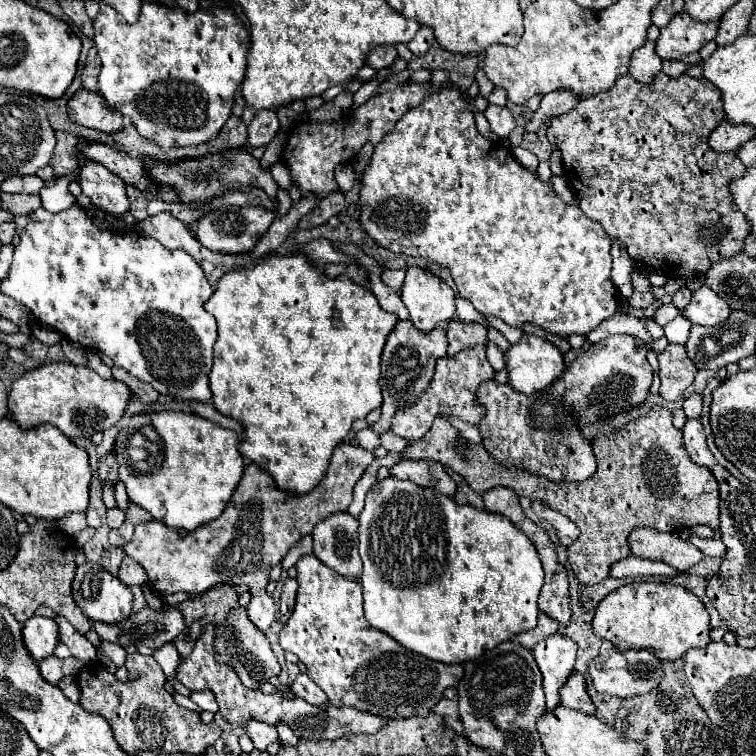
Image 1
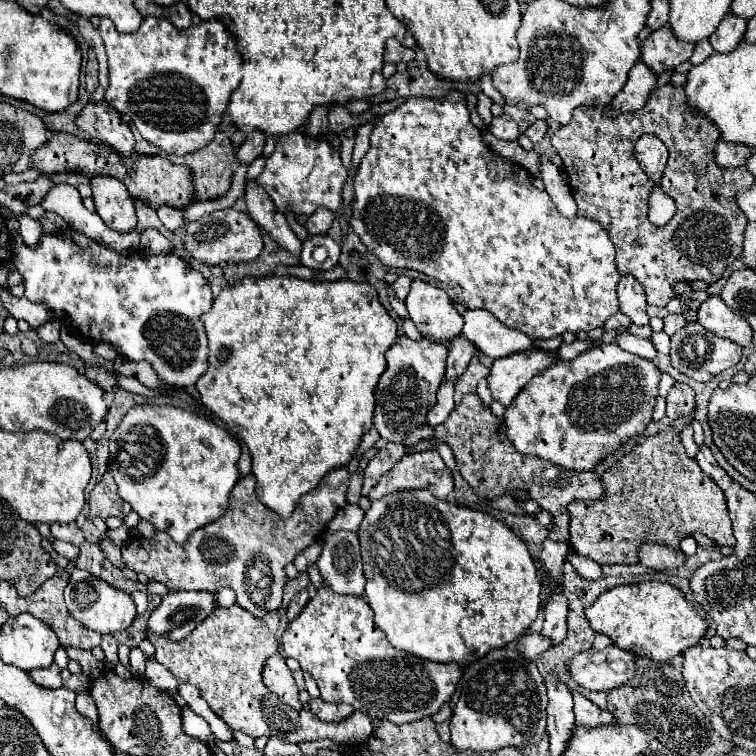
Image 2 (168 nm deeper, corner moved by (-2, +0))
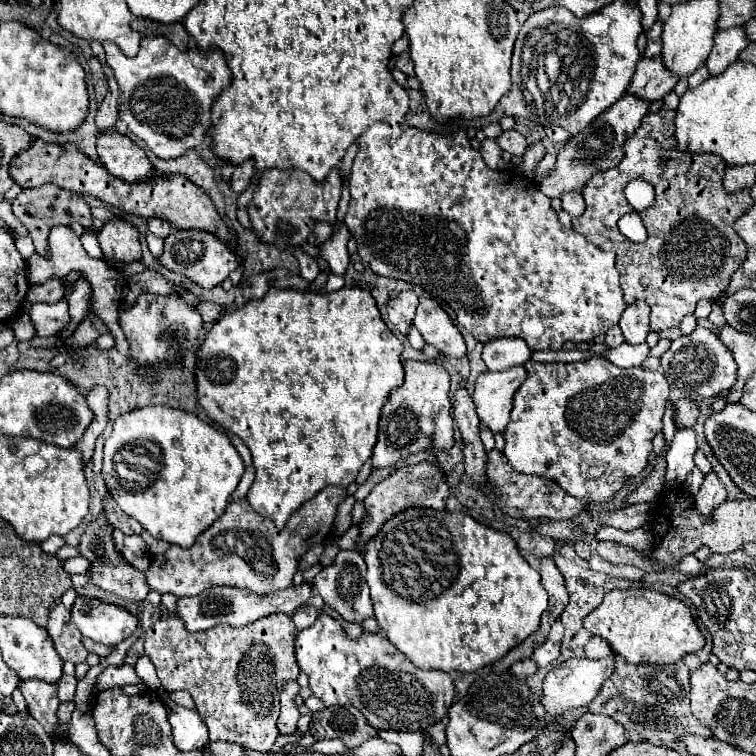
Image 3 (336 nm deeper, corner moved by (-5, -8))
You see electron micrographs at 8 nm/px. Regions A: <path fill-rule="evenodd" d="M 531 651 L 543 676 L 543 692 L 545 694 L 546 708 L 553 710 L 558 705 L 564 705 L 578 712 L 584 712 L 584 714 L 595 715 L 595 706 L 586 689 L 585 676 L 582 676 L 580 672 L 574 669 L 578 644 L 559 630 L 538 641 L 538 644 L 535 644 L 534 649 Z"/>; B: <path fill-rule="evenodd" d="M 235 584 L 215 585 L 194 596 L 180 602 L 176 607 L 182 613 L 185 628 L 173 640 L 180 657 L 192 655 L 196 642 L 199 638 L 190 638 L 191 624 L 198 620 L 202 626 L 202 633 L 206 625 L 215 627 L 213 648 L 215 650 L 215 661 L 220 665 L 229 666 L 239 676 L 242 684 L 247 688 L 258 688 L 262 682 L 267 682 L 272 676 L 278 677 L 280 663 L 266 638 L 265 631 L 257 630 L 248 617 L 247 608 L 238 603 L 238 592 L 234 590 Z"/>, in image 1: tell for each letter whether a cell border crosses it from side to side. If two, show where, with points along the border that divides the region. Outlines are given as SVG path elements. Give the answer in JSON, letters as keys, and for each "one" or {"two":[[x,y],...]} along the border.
{"A":{"two":[[575,669],[560,685],[558,697],[561,704]]},"B":"one"}

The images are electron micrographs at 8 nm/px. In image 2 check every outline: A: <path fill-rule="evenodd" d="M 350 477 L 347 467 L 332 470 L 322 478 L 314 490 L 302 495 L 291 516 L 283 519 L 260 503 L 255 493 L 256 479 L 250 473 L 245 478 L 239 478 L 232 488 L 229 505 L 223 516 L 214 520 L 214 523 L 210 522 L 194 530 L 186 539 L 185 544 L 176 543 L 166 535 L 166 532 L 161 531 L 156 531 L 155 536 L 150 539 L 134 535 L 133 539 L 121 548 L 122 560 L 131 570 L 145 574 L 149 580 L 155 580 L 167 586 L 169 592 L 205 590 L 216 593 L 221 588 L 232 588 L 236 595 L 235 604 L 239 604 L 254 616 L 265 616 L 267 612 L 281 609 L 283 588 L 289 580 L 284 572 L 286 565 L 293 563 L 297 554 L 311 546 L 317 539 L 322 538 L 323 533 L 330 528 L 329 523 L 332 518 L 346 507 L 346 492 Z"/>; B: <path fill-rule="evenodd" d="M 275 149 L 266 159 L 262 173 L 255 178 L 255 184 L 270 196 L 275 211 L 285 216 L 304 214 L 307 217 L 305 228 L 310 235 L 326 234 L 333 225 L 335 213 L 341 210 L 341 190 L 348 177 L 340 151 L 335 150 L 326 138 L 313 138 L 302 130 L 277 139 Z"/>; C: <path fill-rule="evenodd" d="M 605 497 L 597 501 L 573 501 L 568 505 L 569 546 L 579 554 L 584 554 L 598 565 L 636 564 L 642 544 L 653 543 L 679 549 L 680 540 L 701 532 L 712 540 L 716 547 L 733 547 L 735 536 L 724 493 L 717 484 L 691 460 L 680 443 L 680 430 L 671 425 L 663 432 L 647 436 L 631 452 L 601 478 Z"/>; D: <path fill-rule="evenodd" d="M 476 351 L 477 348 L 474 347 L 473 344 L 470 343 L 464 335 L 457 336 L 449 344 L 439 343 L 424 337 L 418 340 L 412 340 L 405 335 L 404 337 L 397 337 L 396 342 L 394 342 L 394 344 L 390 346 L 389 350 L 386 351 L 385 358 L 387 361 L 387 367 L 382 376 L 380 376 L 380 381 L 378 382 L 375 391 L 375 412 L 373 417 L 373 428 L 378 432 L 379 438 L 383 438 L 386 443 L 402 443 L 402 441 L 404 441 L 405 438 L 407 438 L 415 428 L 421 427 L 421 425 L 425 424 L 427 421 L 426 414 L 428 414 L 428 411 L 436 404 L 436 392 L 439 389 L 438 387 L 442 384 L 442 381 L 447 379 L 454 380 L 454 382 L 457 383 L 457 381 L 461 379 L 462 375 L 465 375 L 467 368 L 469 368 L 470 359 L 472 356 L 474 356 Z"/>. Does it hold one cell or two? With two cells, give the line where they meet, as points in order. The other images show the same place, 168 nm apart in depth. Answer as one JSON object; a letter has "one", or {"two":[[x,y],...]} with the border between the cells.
{"A":"one","B":{"two":[[335,212],[325,207],[318,207],[307,217]]},"C":"one","D":{"two":[[448,344],[444,372],[445,378]]}}

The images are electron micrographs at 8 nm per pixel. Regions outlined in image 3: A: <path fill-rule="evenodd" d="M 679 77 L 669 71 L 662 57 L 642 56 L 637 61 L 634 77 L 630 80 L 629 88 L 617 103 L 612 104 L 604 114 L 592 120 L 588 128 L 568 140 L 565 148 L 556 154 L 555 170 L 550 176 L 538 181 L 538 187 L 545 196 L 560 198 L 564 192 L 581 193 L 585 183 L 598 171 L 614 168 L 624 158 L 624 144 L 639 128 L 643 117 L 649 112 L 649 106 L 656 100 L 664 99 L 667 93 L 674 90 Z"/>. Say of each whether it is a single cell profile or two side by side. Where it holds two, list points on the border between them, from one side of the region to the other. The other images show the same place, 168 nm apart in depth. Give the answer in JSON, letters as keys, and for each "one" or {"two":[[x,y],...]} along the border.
{"A":{"two":[[626,93],[629,92],[650,103]]}}

